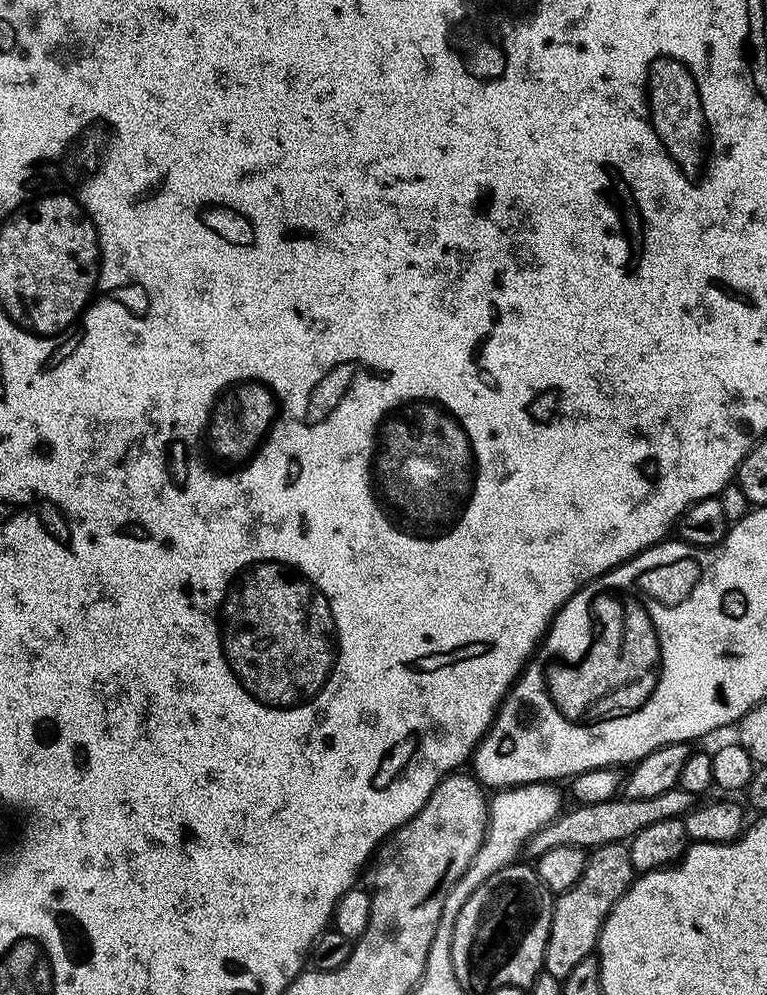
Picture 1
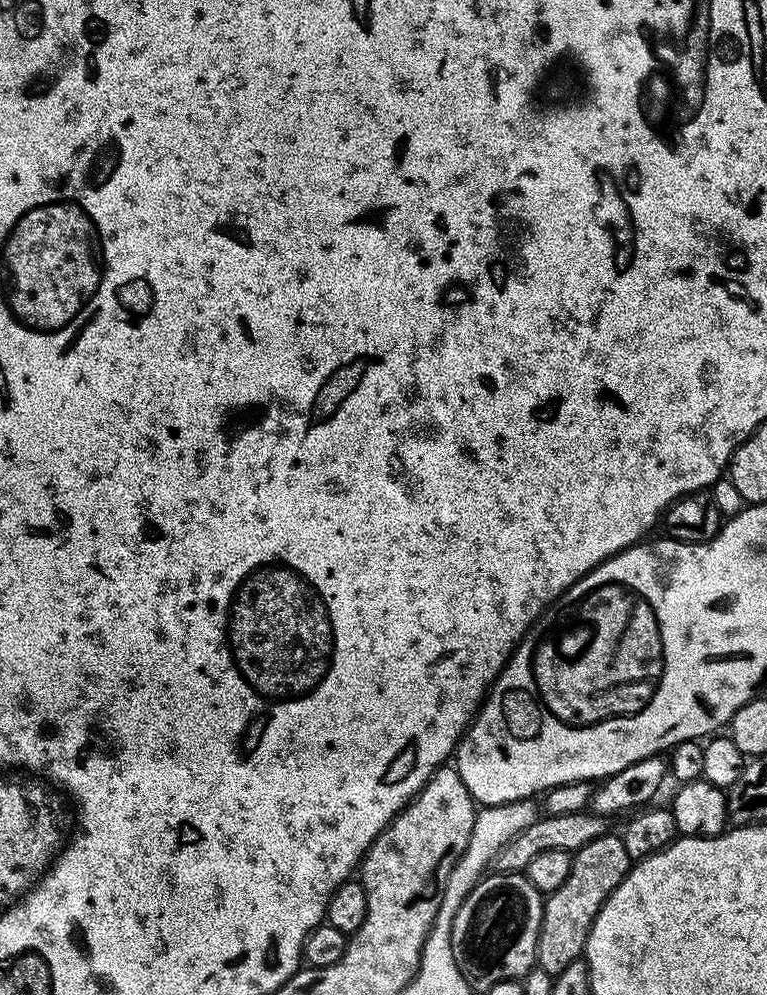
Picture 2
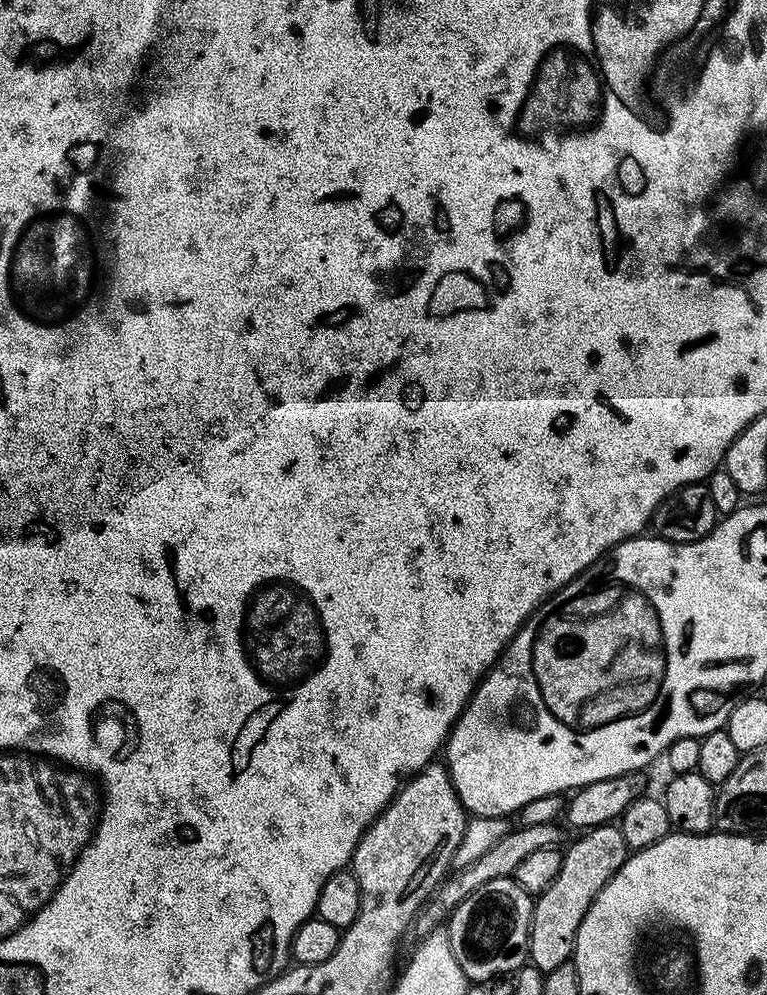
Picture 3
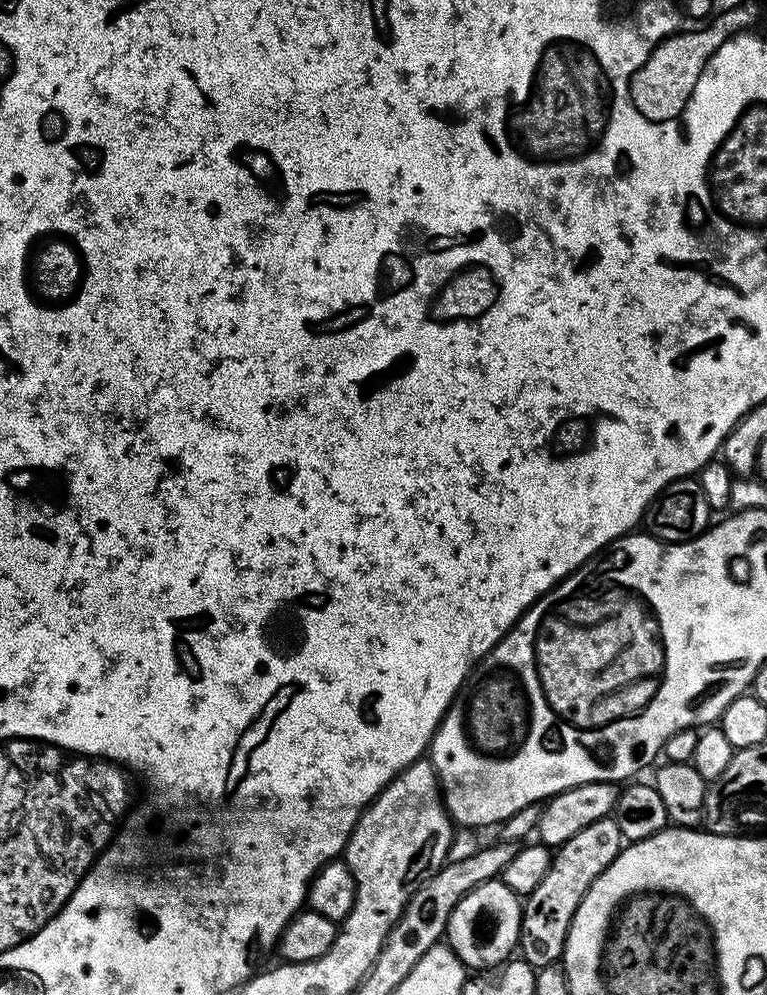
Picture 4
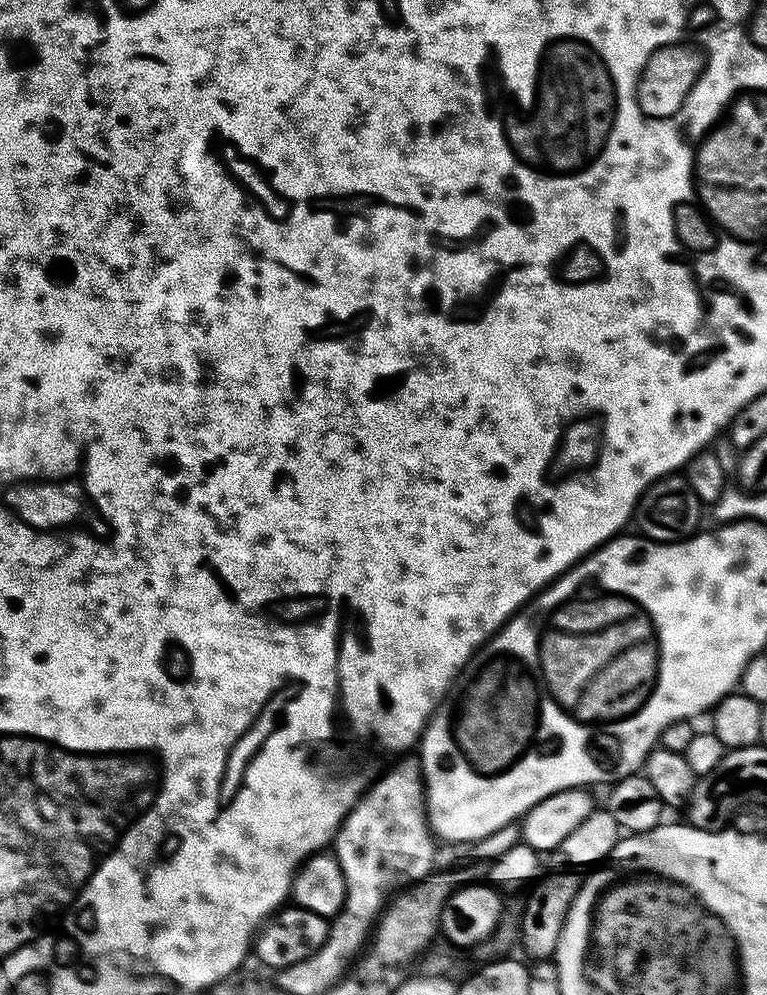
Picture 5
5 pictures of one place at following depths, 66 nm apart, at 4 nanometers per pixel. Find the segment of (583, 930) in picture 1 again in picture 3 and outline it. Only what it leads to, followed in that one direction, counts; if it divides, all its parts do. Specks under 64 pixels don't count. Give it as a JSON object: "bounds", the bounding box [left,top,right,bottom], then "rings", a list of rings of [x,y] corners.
{"bounds":[528,823,630,973],"rings":[[[615,823],[603,824],[587,829],[560,857],[558,878],[545,883],[544,893],[535,897],[532,905],[532,925],[528,939],[528,960],[531,967],[540,973],[558,970],[558,966],[569,963],[572,951],[576,949],[578,926],[586,918],[586,910],[598,898],[602,886],[618,874],[630,855],[630,849],[623,838],[623,832]]]}

